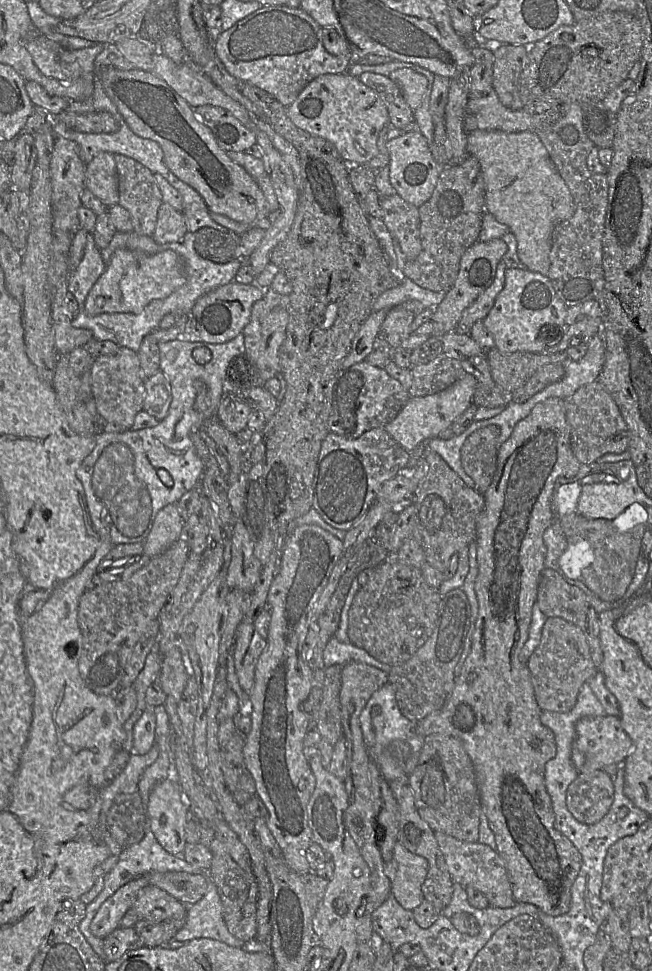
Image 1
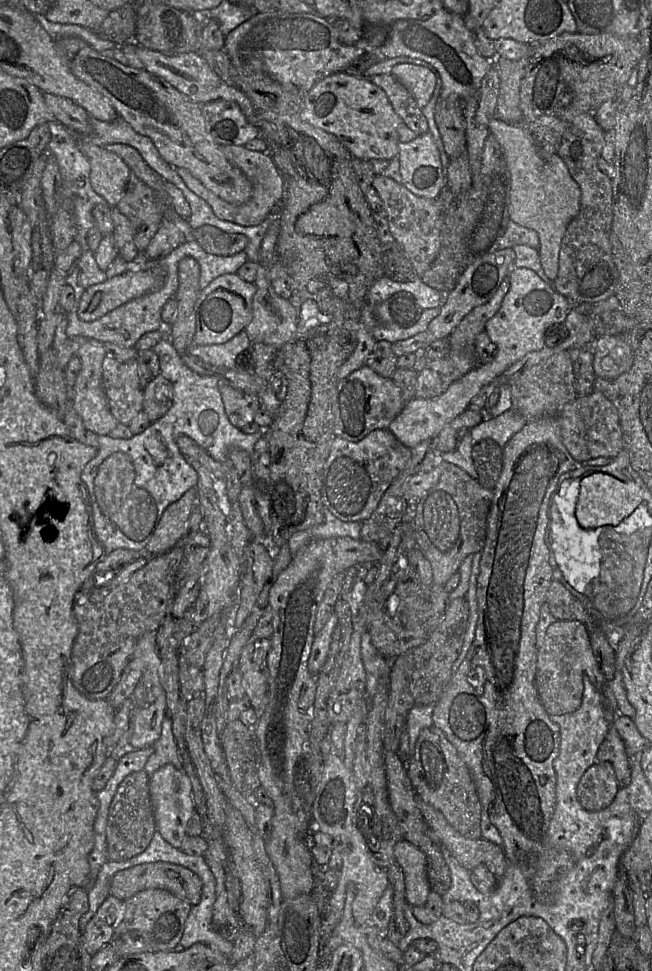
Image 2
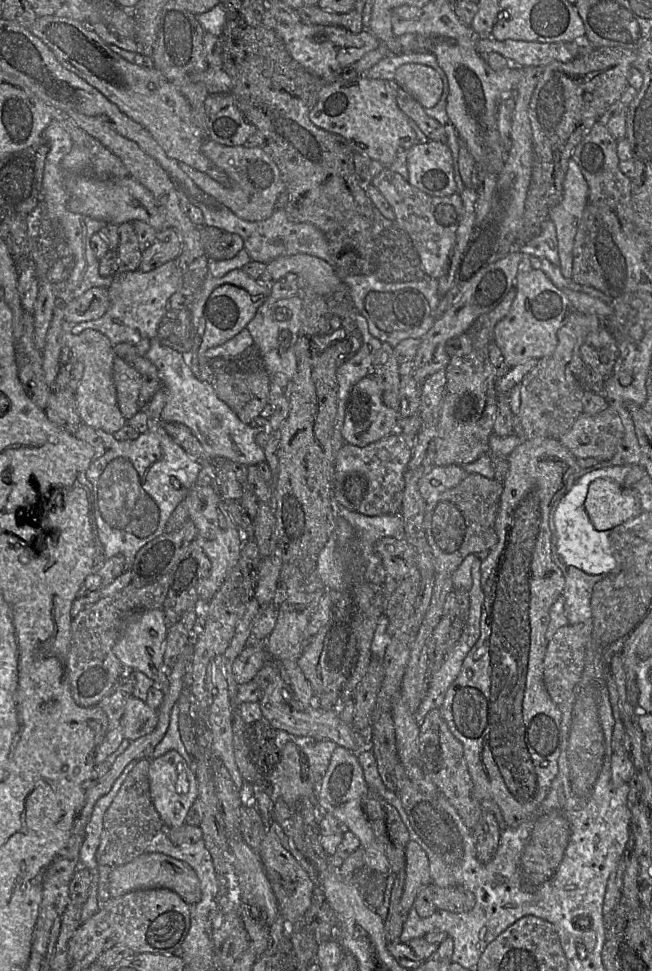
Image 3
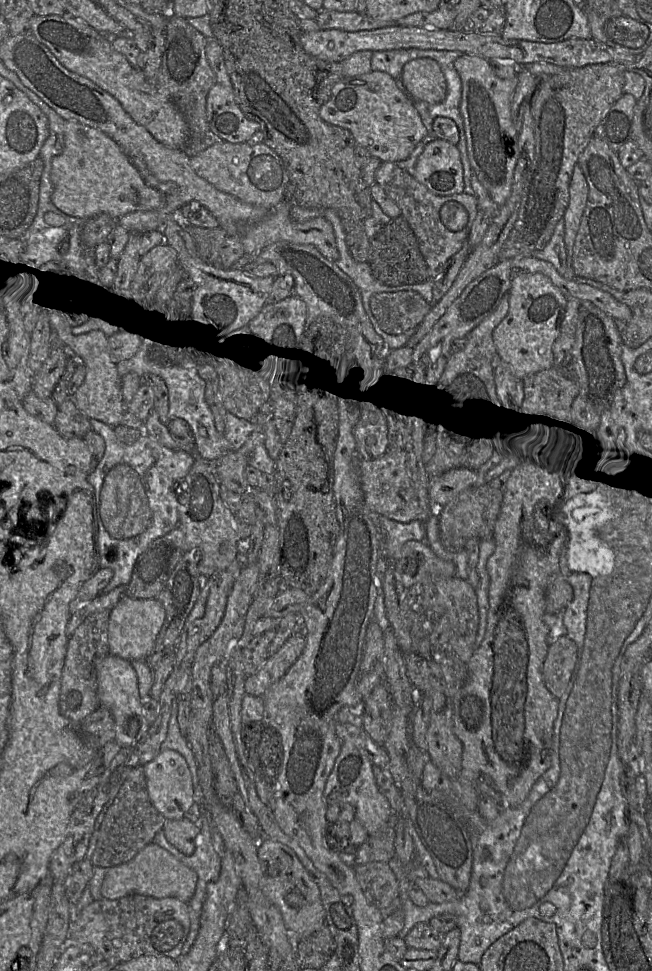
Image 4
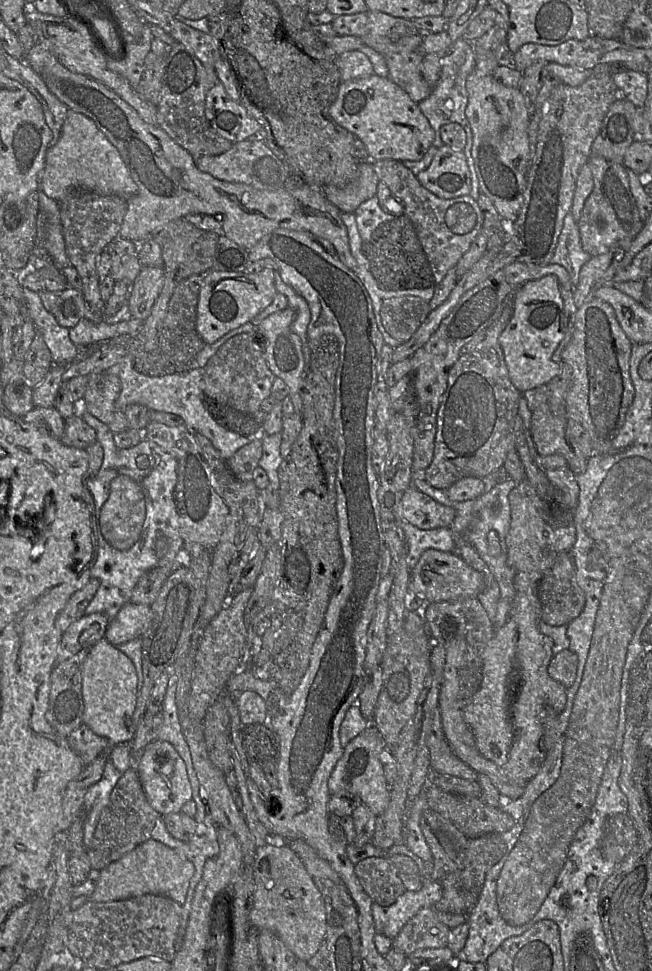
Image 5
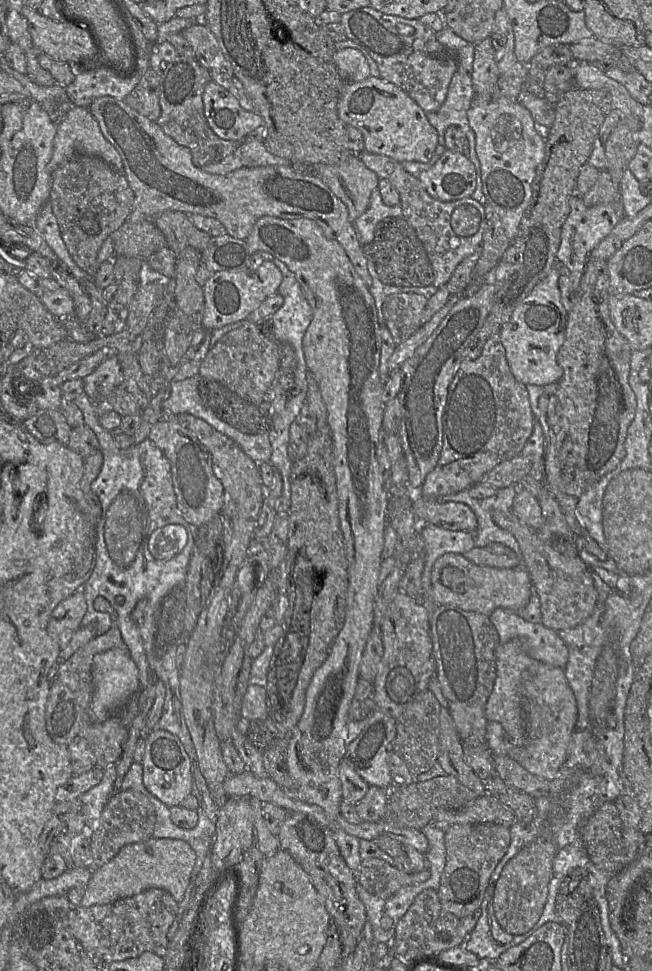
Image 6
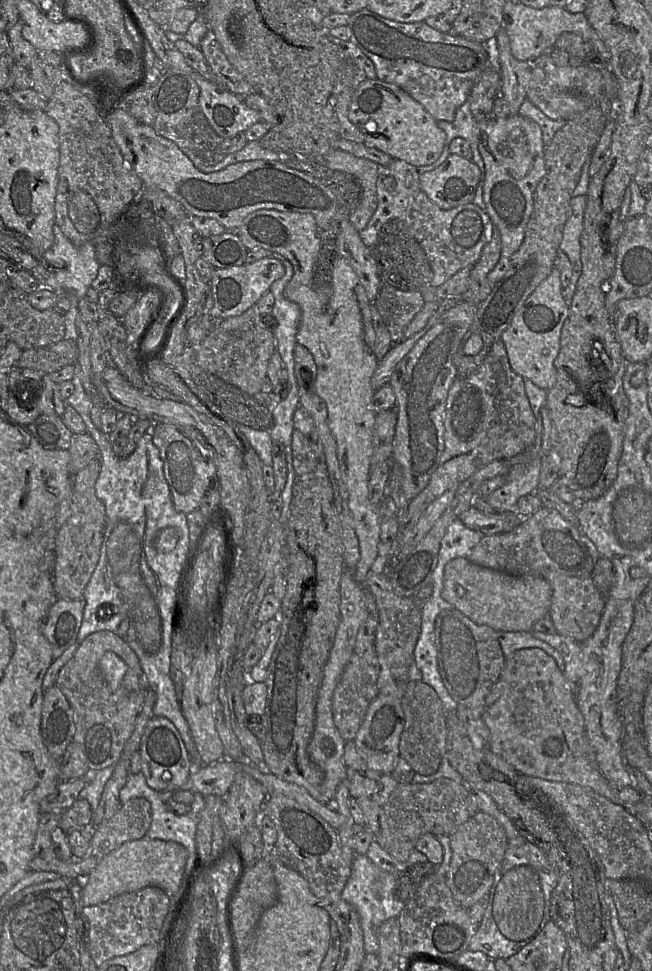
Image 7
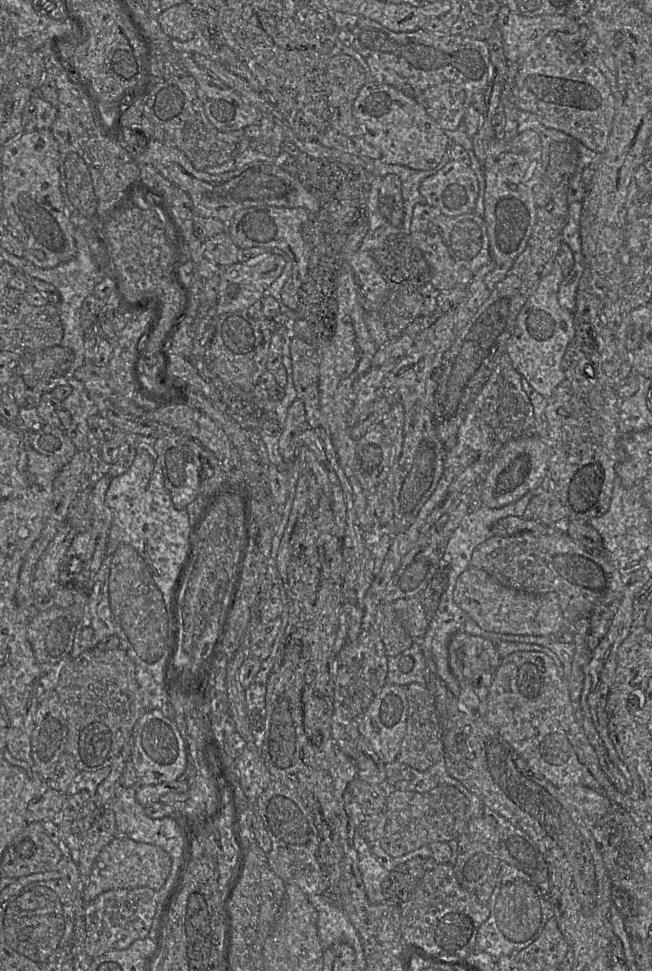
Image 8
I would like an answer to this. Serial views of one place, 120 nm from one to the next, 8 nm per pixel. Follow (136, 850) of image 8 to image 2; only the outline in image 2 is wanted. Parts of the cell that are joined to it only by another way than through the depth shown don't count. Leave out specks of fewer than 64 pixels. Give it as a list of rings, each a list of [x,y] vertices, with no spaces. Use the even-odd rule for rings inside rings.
[[[158,861],[118,871],[111,880],[110,895],[124,901],[142,890],[164,889],[194,906],[200,902],[202,888],[202,880],[193,871],[178,864]]]

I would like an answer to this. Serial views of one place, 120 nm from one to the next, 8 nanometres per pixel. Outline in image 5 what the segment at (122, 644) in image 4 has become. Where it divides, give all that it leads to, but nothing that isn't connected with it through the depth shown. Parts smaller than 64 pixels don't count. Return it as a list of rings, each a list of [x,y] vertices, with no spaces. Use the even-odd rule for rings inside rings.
[[[128,602],[109,621],[104,638],[112,645],[119,646],[134,638],[142,637],[153,620],[150,605]]]

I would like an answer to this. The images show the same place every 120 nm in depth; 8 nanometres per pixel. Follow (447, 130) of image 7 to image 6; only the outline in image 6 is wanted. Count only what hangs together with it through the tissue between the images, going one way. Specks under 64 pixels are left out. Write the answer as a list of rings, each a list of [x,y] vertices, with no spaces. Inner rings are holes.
[[[448,27],[443,28],[441,31],[438,31],[435,34],[436,39],[441,44],[455,50],[457,54],[458,67],[449,84],[445,101],[437,111],[426,113],[427,119],[438,133],[438,145],[444,145],[444,134],[446,129],[449,126],[457,126],[465,134],[469,146],[475,147],[475,134],[469,125],[467,117],[467,111],[470,108],[473,99],[475,98],[475,90],[472,84],[475,44],[462,39]]]

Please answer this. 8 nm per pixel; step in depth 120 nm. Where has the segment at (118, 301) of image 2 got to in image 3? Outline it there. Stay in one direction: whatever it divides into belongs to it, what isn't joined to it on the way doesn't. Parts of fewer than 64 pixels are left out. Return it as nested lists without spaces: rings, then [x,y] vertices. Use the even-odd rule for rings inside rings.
[[[93,287],[82,296],[63,304],[64,320],[69,323],[91,321],[102,317],[109,308],[107,289]]]

